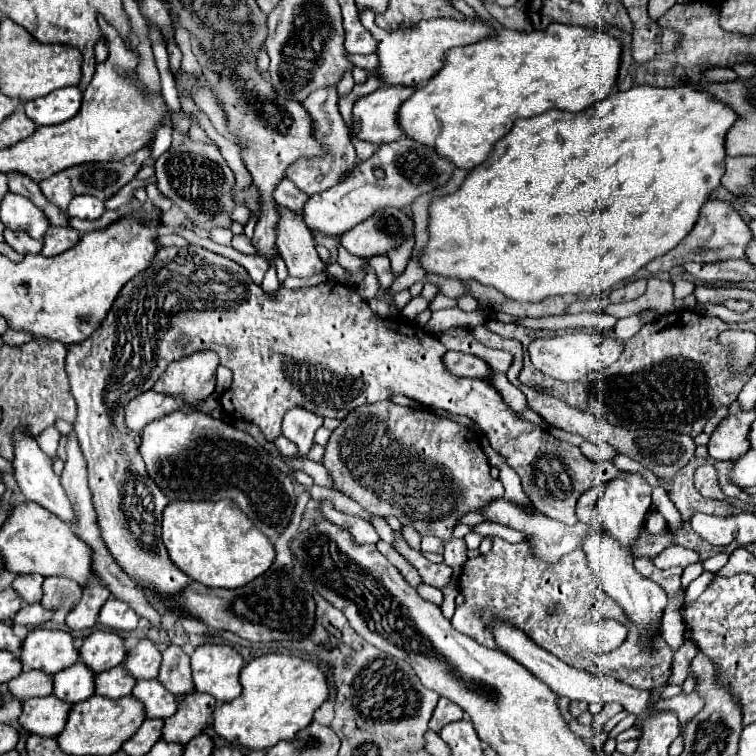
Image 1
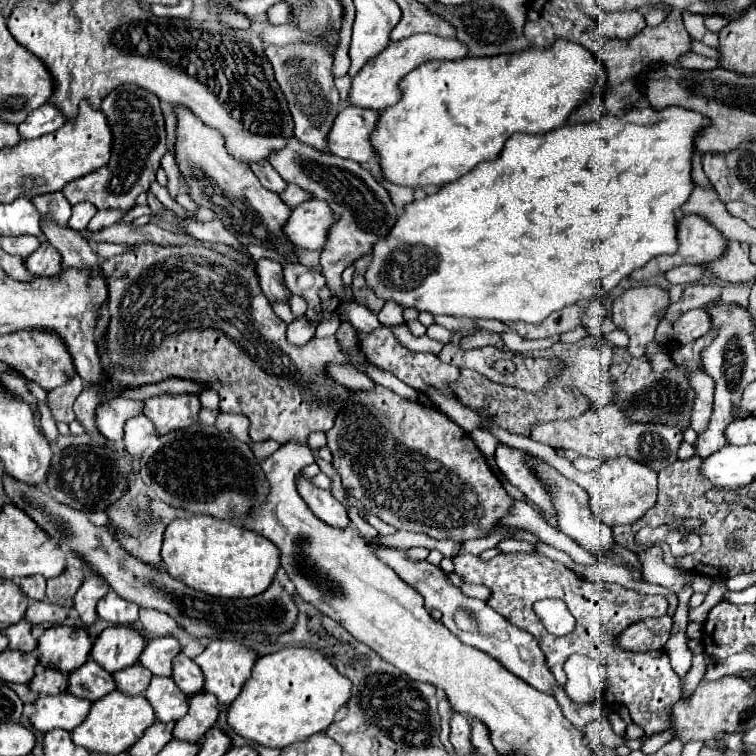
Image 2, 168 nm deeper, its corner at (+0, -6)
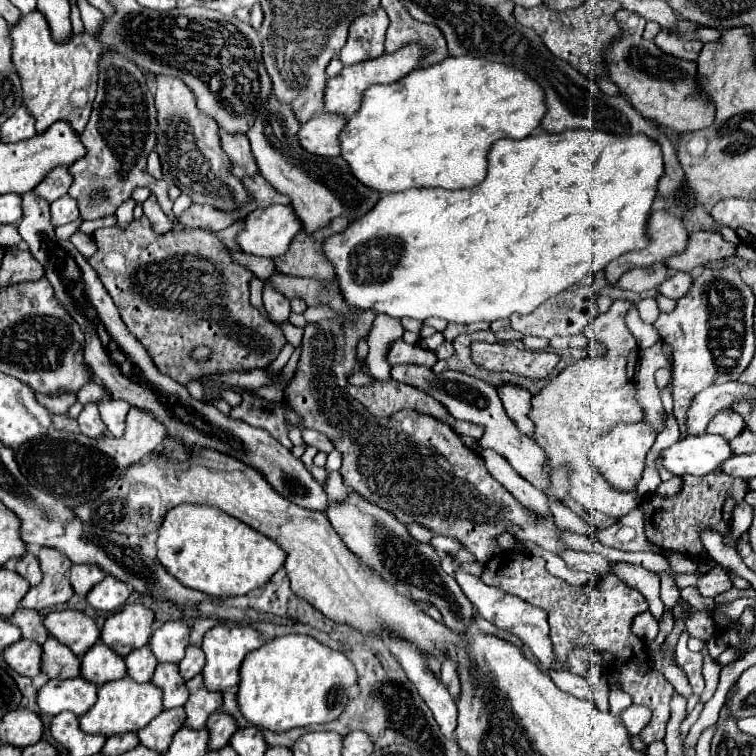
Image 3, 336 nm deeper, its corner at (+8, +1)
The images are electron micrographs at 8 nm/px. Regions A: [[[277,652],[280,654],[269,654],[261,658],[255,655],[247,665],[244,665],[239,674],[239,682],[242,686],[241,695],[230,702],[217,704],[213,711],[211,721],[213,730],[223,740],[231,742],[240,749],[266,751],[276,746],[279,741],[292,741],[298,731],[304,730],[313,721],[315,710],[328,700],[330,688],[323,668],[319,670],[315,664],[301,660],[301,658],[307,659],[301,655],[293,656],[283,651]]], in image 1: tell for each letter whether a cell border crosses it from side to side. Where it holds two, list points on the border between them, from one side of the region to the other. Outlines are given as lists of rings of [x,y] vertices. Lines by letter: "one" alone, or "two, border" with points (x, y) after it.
A: one

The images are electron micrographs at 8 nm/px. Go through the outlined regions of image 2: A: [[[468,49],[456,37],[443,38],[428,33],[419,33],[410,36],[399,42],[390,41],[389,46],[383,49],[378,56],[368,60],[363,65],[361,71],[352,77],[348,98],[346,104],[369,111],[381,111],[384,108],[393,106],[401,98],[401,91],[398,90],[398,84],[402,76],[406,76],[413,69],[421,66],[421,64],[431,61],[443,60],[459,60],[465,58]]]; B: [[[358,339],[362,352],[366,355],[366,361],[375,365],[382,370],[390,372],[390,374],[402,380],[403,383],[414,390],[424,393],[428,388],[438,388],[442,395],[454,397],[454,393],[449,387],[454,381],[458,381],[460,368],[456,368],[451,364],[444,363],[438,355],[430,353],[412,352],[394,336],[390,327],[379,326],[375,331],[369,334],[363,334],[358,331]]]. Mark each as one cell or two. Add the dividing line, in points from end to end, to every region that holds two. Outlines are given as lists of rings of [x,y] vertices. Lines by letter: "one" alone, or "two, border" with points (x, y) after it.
A: one
B: one

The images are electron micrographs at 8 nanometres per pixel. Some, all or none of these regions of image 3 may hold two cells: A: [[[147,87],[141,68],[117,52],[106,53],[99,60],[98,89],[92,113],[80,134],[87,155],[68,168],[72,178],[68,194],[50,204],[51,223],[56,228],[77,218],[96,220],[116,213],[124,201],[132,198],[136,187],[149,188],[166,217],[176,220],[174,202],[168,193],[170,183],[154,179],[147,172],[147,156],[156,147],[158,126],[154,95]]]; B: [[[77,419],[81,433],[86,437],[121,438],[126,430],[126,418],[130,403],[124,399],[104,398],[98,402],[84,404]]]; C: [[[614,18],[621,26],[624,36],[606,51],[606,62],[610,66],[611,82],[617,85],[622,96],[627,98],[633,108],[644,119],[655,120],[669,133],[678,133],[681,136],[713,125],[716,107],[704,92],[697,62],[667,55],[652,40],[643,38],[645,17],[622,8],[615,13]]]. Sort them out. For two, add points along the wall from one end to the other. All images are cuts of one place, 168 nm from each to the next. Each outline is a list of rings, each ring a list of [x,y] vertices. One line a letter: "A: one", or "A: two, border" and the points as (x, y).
A: two, border (68, 195), (76, 201), (80, 217)
B: two, border (98, 402), (100, 418), (111, 435)
C: one

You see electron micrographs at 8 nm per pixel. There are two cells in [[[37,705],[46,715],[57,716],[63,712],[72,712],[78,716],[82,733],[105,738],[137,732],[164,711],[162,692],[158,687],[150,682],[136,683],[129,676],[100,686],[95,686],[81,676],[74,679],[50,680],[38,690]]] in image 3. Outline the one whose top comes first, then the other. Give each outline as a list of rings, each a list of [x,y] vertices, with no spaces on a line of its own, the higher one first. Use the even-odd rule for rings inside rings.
[[[78,676],[74,679],[50,680],[38,690],[37,705],[46,715],[72,712],[84,715],[96,703],[98,686]]]
[[[126,676],[98,686],[96,703],[87,713],[78,716],[78,725],[82,733],[90,736],[120,736],[128,732],[137,732],[149,724],[149,721],[164,711],[162,692],[153,683],[136,683]]]

